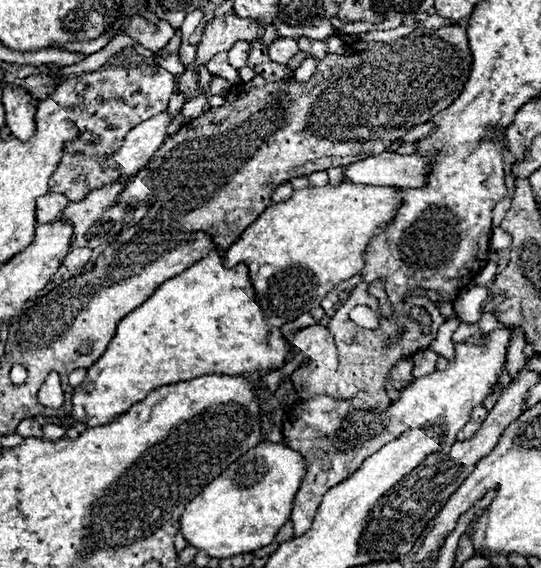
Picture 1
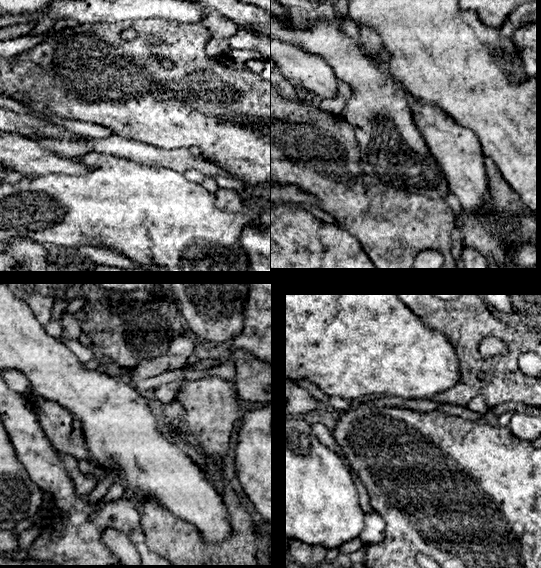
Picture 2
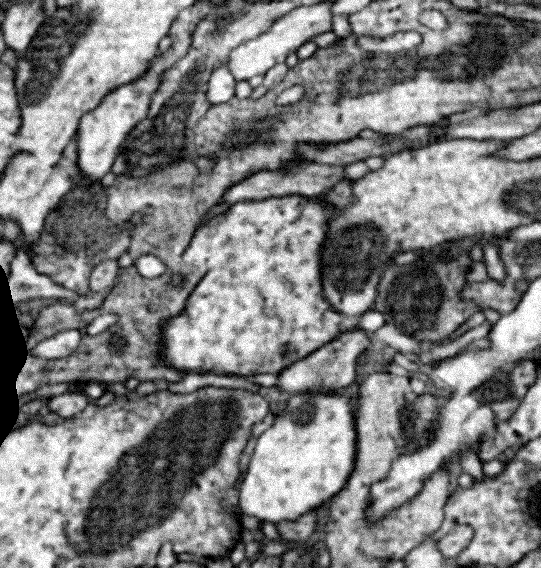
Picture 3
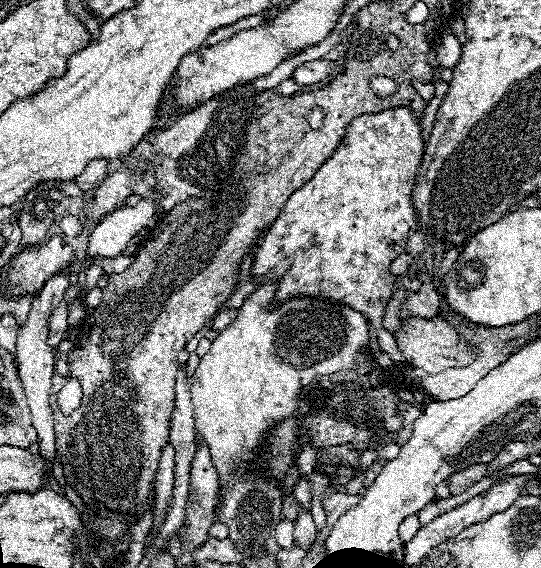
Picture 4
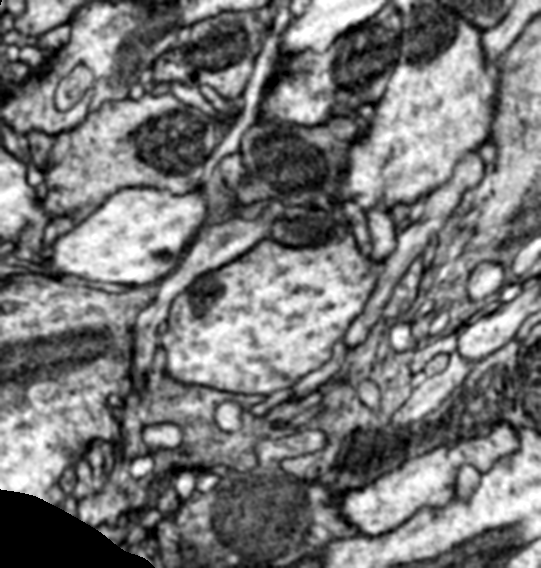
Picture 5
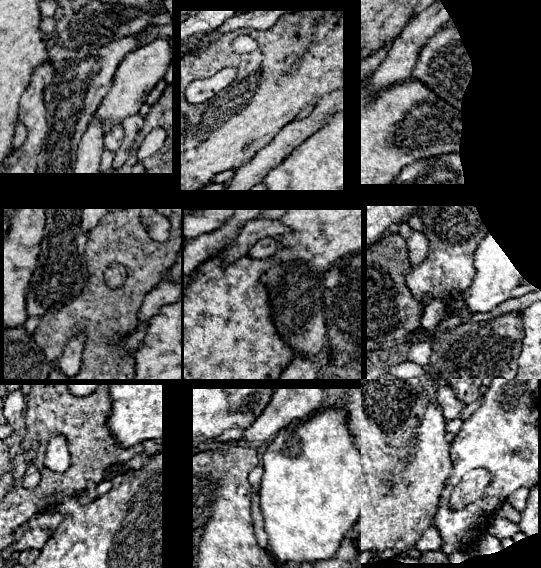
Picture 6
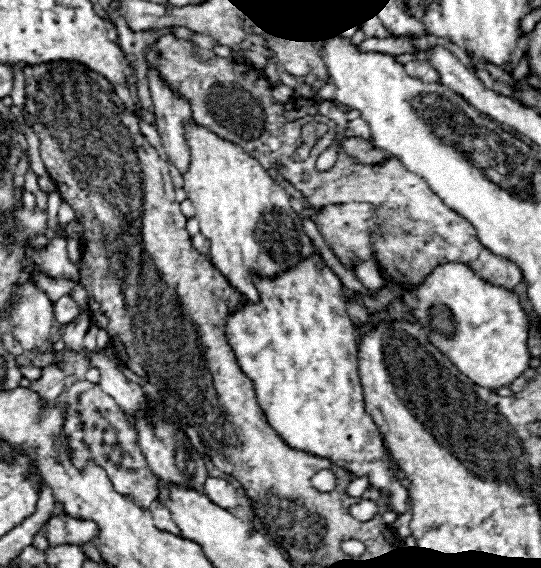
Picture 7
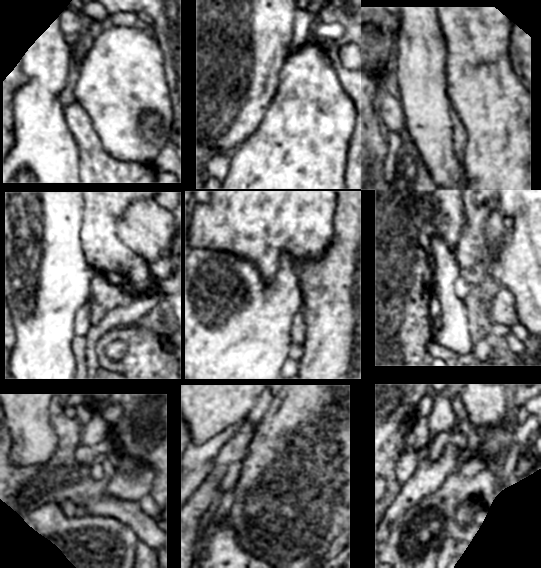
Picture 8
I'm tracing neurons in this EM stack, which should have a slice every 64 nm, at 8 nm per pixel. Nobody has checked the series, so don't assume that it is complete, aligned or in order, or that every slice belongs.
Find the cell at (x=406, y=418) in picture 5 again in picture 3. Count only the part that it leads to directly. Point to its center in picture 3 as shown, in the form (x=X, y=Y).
(x=222, y=83)

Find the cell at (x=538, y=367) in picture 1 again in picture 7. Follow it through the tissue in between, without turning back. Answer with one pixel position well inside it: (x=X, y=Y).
(x=373, y=25)

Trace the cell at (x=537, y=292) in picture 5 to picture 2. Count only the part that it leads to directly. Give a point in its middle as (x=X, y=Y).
(x=303, y=70)

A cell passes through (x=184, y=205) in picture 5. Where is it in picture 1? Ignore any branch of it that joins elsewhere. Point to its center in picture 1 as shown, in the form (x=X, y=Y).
(x=242, y=511)

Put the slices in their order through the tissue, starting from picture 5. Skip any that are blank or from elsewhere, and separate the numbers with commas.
5, 6, 3, 2, 4, 8, 7, 1

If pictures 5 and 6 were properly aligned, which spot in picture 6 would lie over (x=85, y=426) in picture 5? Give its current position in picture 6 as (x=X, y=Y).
(x=72, y=531)

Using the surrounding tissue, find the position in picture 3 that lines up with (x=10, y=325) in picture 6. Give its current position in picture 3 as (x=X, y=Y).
(x=94, y=164)

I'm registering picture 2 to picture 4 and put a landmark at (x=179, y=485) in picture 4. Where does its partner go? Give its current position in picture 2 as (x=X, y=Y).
(x=71, y=138)

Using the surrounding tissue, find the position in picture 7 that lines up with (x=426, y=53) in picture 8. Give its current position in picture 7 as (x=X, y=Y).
(x=243, y=564)

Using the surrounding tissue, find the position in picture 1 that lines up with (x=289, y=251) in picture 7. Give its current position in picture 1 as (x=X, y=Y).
(x=280, y=301)

